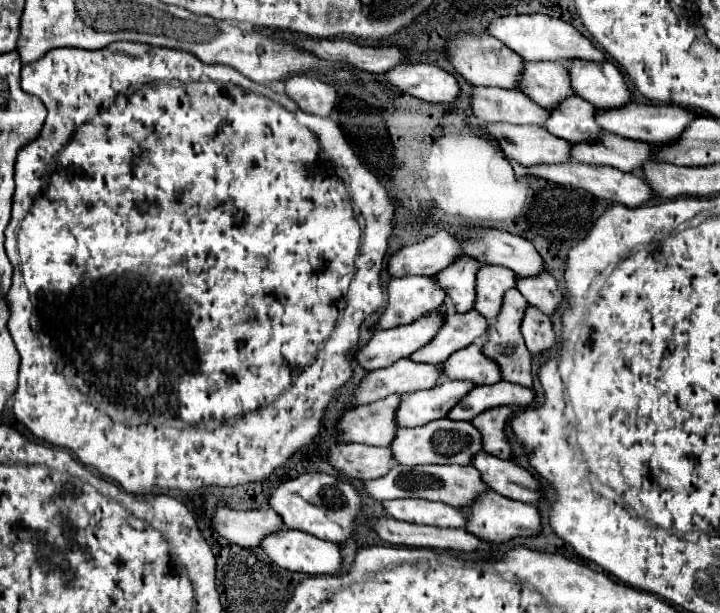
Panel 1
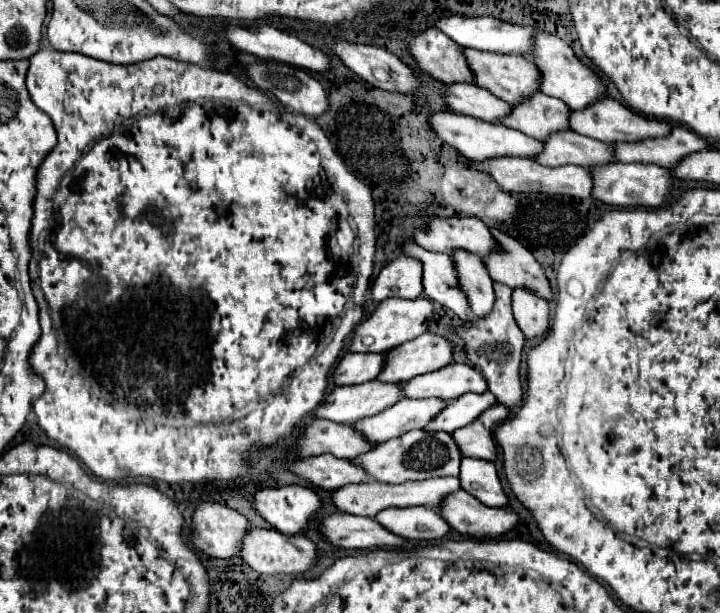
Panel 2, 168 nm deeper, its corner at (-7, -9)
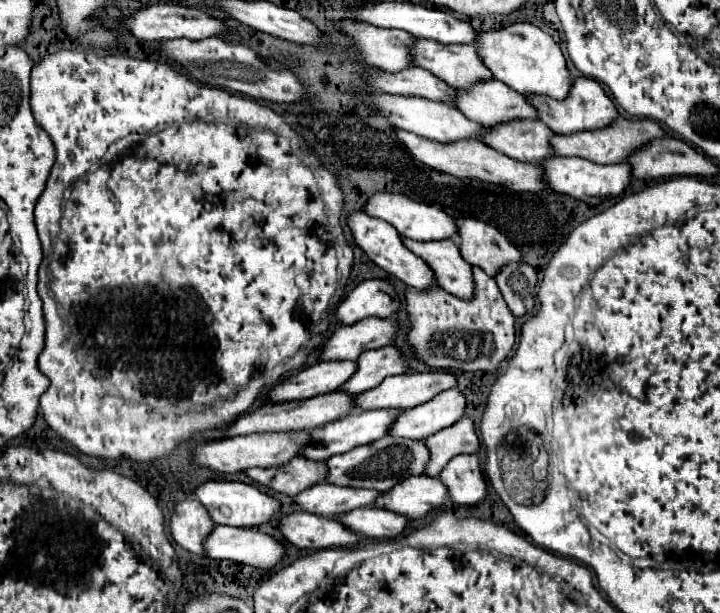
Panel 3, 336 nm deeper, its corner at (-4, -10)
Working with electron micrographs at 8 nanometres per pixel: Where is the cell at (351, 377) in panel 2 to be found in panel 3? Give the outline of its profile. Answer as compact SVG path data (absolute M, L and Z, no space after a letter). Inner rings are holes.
M316 362L278 382L268 394L268 400L276 404L334 392L354 374L354 370L356 362Z

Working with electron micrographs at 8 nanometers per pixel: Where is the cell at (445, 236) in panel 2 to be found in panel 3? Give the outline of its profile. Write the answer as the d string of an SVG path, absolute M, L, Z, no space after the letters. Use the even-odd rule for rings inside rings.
M374 192L372 196L368 196L366 204L364 204L364 212L386 220L388 224L392 224L402 236L408 236L412 240L444 240L444 238L452 238L456 236L456 224L454 220L440 208L432 206L432 204L424 204L424 202L416 202L404 194L394 194L394 192Z

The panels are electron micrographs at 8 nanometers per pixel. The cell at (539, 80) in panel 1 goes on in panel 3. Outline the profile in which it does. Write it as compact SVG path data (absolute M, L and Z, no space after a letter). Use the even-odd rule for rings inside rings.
M416 38L410 48L410 64L432 72L452 88L470 88L478 80L492 78L472 44L440 44Z

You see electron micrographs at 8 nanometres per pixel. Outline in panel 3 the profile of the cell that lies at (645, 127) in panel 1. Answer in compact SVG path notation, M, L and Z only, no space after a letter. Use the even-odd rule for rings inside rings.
M574 78L572 88L564 100L554 100L550 96L540 94L526 94L532 104L536 104L536 112L540 112L540 120L552 128L556 134L568 134L568 132L582 132L582 130L596 130L612 124L616 120L616 108L612 100L602 92L600 82L592 78Z

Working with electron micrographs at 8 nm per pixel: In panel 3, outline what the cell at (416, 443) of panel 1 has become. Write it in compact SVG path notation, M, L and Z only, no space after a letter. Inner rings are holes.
M384 436L380 440L374 440L372 444L356 446L346 454L338 454L326 460L328 464L328 480L334 486L348 486L348 488L360 488L360 486L394 486L400 480L408 476L418 476L424 472L424 466L428 462L428 450L420 440L408 440L408 438L394 438Z

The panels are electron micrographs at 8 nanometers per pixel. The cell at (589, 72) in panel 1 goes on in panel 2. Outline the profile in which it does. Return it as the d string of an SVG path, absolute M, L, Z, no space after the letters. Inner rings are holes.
M551 33L537 35L535 37L533 57L535 57L535 65L543 73L541 93L565 101L571 109L583 109L583 107L587 107L587 105L591 105L591 103L607 97L607 87L601 81L601 77L589 65L585 65L573 53L573 49L565 41L561 41L557 35L551 35Z

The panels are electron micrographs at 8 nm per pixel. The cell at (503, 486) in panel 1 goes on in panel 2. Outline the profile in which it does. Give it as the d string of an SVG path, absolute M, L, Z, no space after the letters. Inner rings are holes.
M463 457L461 459L461 485L467 493L475 495L489 507L509 507L509 497L501 487L501 479L491 461Z

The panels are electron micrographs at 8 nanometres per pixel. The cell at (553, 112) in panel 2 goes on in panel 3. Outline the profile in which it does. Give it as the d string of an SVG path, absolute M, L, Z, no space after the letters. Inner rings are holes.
M498 80L476 82L468 90L456 90L454 106L468 118L484 126L496 126L516 118L538 118L536 110L522 94Z

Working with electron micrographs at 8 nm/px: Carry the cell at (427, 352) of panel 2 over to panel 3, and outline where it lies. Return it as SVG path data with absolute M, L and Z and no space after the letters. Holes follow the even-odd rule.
M384 346L376 350L362 352L356 360L356 372L350 376L348 384L342 384L344 392L362 394L370 388L376 388L386 376L404 374L404 356L394 346Z

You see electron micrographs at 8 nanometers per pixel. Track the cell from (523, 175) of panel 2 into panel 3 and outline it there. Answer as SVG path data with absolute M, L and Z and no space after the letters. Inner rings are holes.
M392 128L392 132L414 154L414 158L418 162L430 166L432 170L446 172L446 174L452 174L452 176L462 178L462 180L476 178L476 180L482 180L482 182L500 184L500 186L506 186L506 188L516 190L516 192L540 192L540 190L546 190L544 180L540 176L542 174L540 166L512 160L512 158L496 152L494 148L490 148L490 146L478 142L478 140L460 140L460 142L454 142L454 144L440 144L436 140L420 138L416 134L410 134L410 132L404 132L404 130L398 130L398 128Z

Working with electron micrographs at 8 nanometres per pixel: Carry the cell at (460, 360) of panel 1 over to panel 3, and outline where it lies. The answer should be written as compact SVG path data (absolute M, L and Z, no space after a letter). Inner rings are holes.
M424 372L424 374L396 374L386 376L380 386L356 396L356 408L360 410L408 410L424 404L420 398L432 398L444 390L456 386L456 378L448 372Z

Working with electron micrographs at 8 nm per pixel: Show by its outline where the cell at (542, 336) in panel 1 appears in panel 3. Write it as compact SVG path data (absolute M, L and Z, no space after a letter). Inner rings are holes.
M526 262L504 264L504 268L500 268L494 280L514 316L524 316L534 308L534 292L536 292L534 266Z

